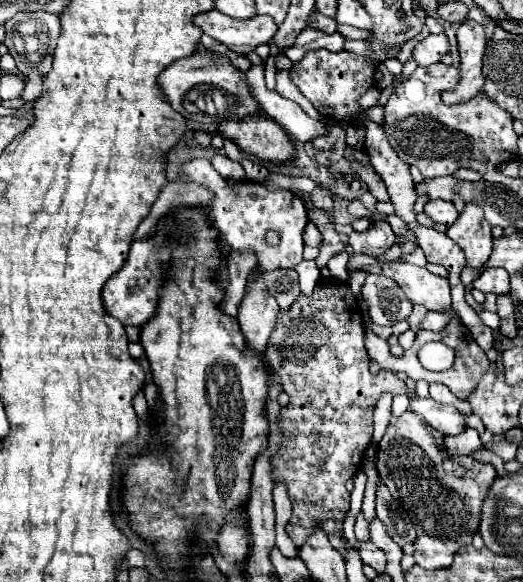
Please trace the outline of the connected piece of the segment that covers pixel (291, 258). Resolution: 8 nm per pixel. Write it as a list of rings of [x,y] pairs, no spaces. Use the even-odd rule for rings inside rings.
[[[207,159],[189,161],[181,165],[181,171],[183,175],[179,181],[195,181],[215,193],[215,199],[211,203],[211,223],[231,249],[253,249],[263,271],[293,269],[303,259],[303,229],[309,219],[301,197],[293,195],[291,191],[269,191],[265,185],[253,181],[223,179]],[[267,231],[279,233],[281,243],[277,247],[267,245]]]

